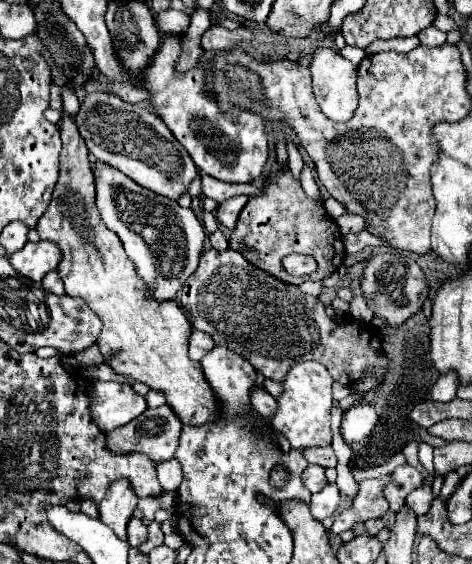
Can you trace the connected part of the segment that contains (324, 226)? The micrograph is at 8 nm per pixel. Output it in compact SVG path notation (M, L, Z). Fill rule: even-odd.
M283 170L275 178L269 178L263 194L249 198L249 202L239 214L235 228L231 230L229 248L241 252L249 264L255 264L255 268L263 268L263 272L275 276L277 280L295 286L305 280L323 280L325 276L337 272L345 256L343 236L335 226L335 220L327 216L321 204L317 204L303 192L299 180L295 180L289 170ZM293 252L313 256L317 260L317 272L303 278L289 276L283 270L281 260L283 256Z

